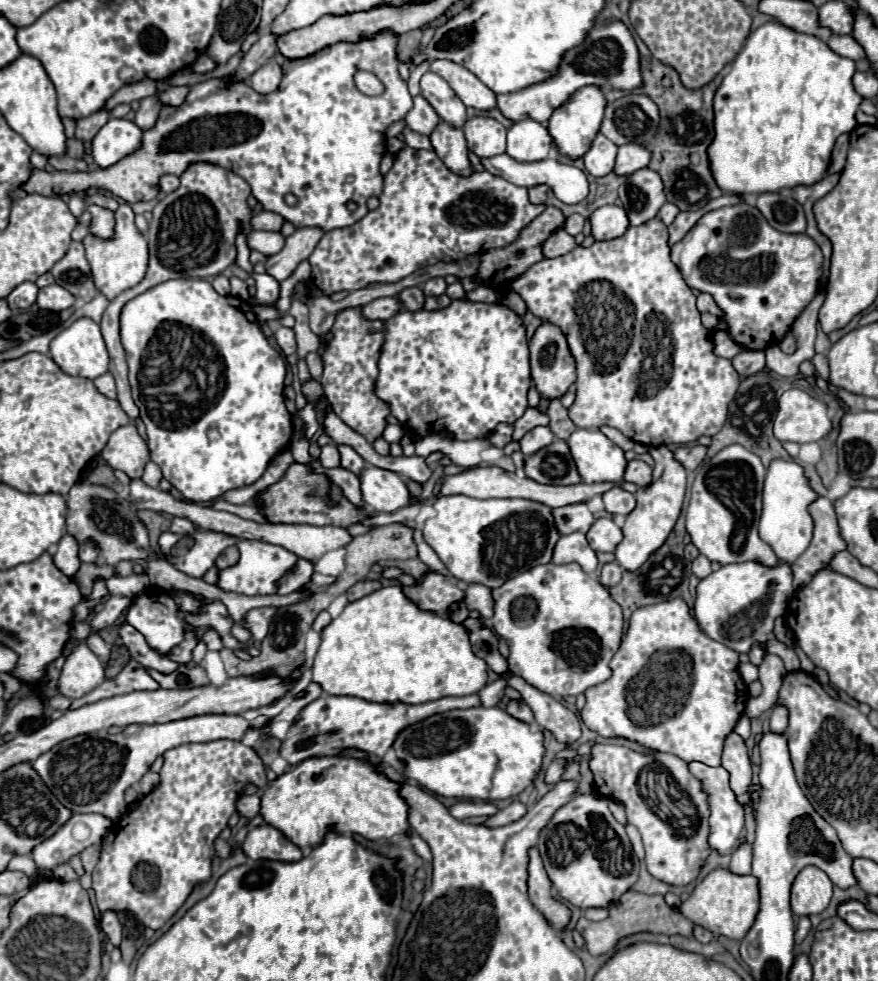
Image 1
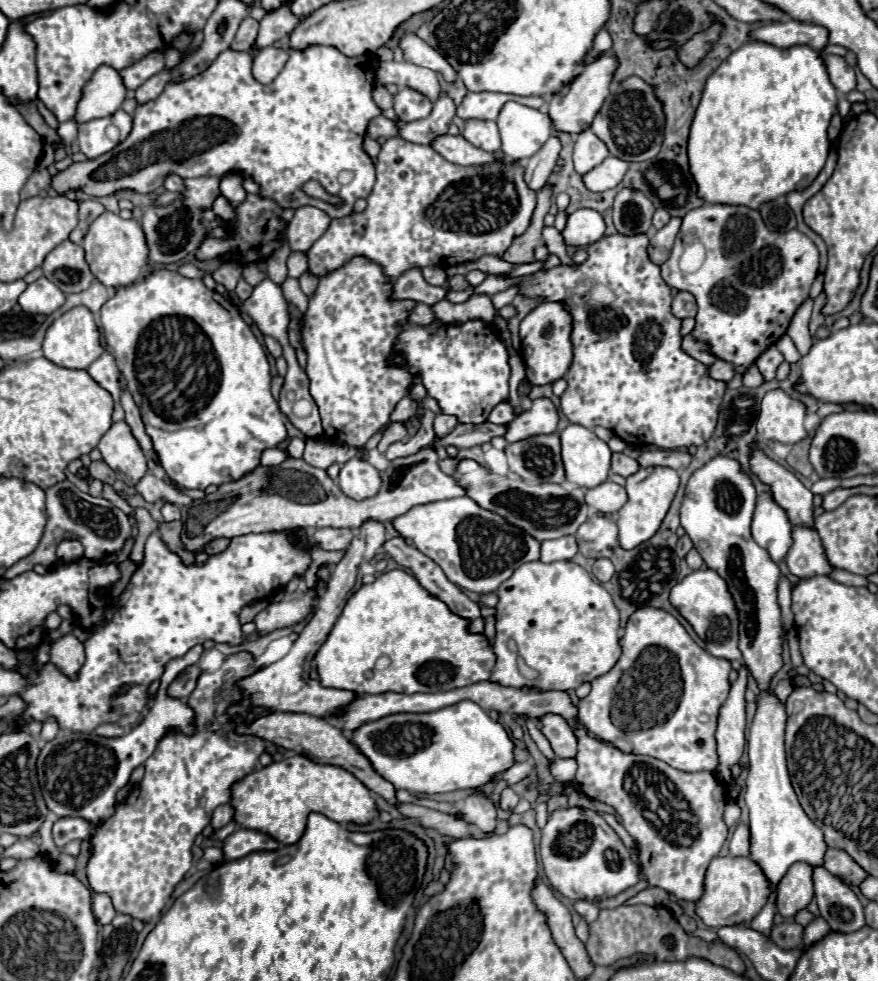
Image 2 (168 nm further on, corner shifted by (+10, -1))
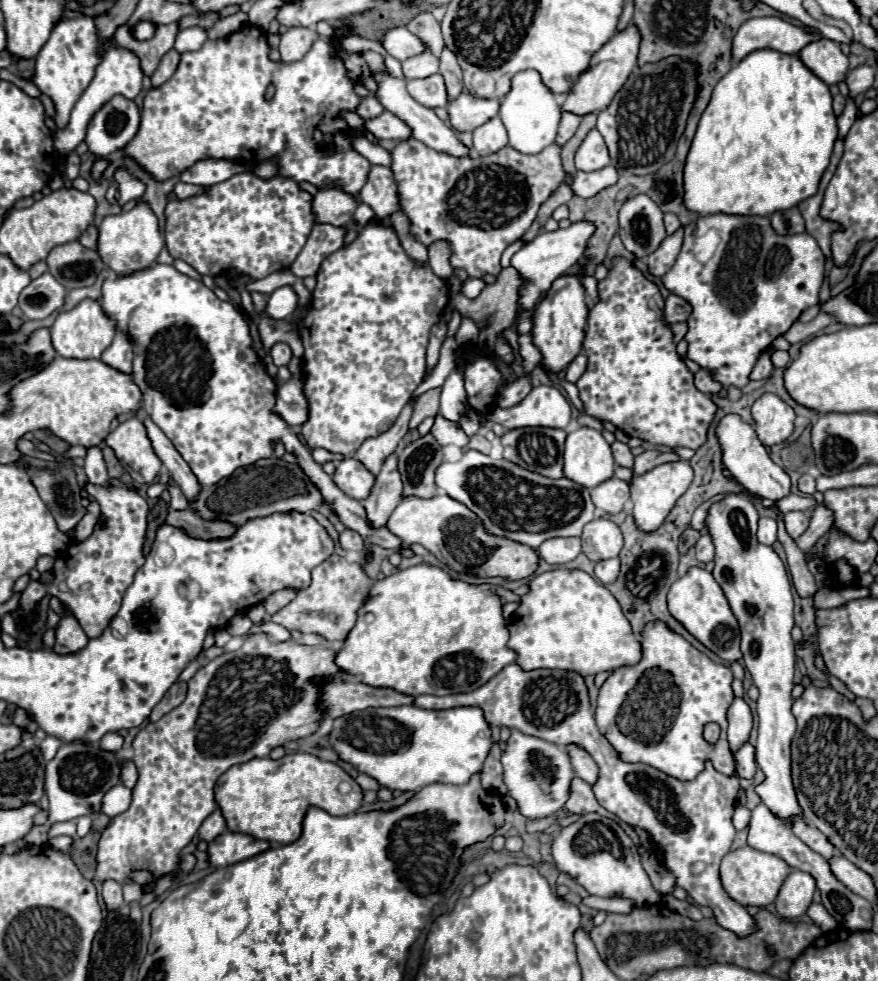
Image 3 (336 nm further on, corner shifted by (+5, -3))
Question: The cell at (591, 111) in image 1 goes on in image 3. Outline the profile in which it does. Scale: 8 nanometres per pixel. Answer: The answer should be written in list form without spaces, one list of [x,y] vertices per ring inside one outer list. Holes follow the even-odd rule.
[[[629,24],[625,30],[617,32],[593,58],[589,68],[579,76],[577,84],[573,86],[571,94],[567,96],[565,104],[561,106],[563,110],[569,112],[577,112],[581,116],[589,114],[589,112],[599,112],[603,108],[609,106],[609,102],[613,100],[613,96],[621,90],[621,86],[625,84],[625,80],[629,78],[629,74],[633,72],[633,68],[637,66],[637,54],[639,54],[639,42],[641,42],[641,34],[637,30],[635,24]]]

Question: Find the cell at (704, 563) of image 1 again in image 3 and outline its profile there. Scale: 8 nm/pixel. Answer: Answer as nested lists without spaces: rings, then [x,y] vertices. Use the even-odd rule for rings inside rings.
[[[703,534],[697,544],[695,544],[695,554],[697,554],[697,560],[699,562],[711,562],[713,556],[715,556],[715,546],[713,546],[713,540],[709,534]]]

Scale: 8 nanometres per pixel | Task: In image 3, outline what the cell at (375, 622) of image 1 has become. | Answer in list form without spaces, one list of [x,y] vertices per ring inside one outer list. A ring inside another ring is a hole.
[[[417,564],[405,570],[399,570],[393,576],[387,576],[383,580],[377,580],[371,586],[371,598],[361,606],[359,610],[359,618],[357,624],[353,626],[353,630],[349,632],[347,640],[343,642],[343,648],[339,650],[335,662],[341,670],[355,674],[359,680],[363,680],[365,684],[371,686],[383,686],[383,688],[393,688],[397,692],[409,692],[413,696],[419,694],[435,694],[435,696],[447,696],[447,694],[459,694],[459,692],[473,692],[479,686],[483,686],[487,680],[491,680],[497,672],[501,672],[507,664],[515,662],[517,654],[515,650],[511,650],[507,646],[509,640],[509,630],[507,630],[507,622],[503,618],[503,602],[501,598],[495,594],[495,590],[489,584],[469,584],[465,580],[455,580],[451,578],[445,570],[441,570],[439,566],[431,566],[431,564]]]

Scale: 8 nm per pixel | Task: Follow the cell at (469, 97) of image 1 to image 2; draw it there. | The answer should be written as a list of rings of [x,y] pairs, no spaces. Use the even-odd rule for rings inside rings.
[[[406,34],[400,40],[400,48],[404,50],[404,60],[406,62],[412,62],[416,66],[424,66],[424,68],[436,70],[446,82],[456,82],[458,80],[456,70],[446,62],[446,58],[440,56],[436,50],[432,50],[416,34]]]

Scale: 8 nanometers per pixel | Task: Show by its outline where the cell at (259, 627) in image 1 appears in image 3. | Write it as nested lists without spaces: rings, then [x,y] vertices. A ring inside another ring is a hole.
[[[333,554],[311,572],[311,586],[299,590],[295,600],[271,616],[273,622],[287,630],[299,630],[301,634],[319,634],[327,640],[343,642],[349,630],[355,626],[357,610],[369,600],[369,576],[361,564],[351,564],[345,558]]]

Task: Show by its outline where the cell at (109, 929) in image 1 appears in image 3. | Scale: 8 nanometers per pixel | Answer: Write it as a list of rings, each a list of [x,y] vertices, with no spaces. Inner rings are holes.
[[[105,880],[103,888],[101,888],[103,900],[107,904],[107,910],[119,910],[119,906],[123,904],[123,894],[121,894],[121,884],[115,880]]]

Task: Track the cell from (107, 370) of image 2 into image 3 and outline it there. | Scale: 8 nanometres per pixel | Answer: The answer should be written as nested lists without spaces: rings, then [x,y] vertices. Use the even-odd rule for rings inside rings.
[[[119,330],[113,338],[113,344],[103,352],[101,360],[121,372],[131,372],[131,362],[133,362],[133,342],[131,338]]]

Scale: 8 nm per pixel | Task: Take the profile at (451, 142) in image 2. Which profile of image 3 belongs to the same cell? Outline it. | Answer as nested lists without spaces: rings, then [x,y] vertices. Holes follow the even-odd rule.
[[[383,56],[383,64],[385,64],[385,72],[373,72],[373,80],[377,82],[377,100],[381,102],[381,106],[385,110],[389,110],[391,114],[395,114],[397,118],[401,118],[409,128],[411,128],[411,136],[419,142],[423,142],[425,146],[437,150],[437,152],[445,152],[445,154],[451,154],[451,156],[469,156],[469,150],[457,140],[455,136],[455,130],[451,130],[449,126],[445,126],[437,114],[431,110],[431,108],[425,108],[421,106],[419,102],[415,102],[407,88],[405,88],[405,76],[401,72],[401,62],[395,60],[393,56]]]

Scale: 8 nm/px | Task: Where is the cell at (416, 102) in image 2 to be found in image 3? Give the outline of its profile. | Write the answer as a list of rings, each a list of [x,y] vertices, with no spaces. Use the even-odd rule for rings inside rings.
[[[431,74],[427,78],[407,80],[407,90],[419,104],[423,104],[427,108],[447,106],[447,102],[449,102],[445,80],[441,74]]]

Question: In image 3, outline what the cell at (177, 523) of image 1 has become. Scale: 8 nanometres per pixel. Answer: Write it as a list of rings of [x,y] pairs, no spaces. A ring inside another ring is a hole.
[[[173,480],[169,482],[169,492],[171,492],[171,502],[169,502],[169,506],[171,506],[173,510],[185,510],[185,508],[187,508],[187,500],[183,498],[181,488],[179,488]]]

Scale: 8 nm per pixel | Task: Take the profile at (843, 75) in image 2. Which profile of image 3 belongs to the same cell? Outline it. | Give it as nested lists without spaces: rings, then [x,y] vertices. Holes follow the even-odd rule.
[[[829,38],[809,42],[797,52],[797,58],[825,84],[837,84],[845,80],[849,72],[849,60],[839,50],[839,44]]]

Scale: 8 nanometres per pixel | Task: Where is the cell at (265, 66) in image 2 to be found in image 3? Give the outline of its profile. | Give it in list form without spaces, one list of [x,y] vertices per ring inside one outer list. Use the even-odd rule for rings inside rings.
[[[293,26],[289,30],[285,30],[281,34],[281,44],[279,44],[279,52],[281,52],[281,60],[283,62],[295,62],[301,60],[313,46],[313,42],[319,38],[319,34],[311,28],[299,28]]]

